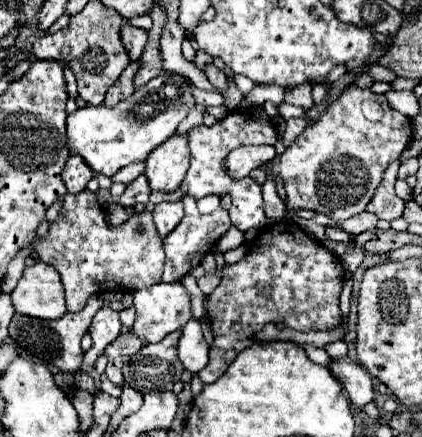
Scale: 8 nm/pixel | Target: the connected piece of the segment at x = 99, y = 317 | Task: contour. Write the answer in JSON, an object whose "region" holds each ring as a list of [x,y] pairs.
{"region":[[[103,306],[91,322],[89,334],[93,338],[93,346],[91,350],[85,352],[85,360],[83,360],[83,370],[91,368],[95,364],[95,360],[103,354],[103,350],[121,334],[121,320],[119,314],[115,310],[111,310],[109,306]]]}

